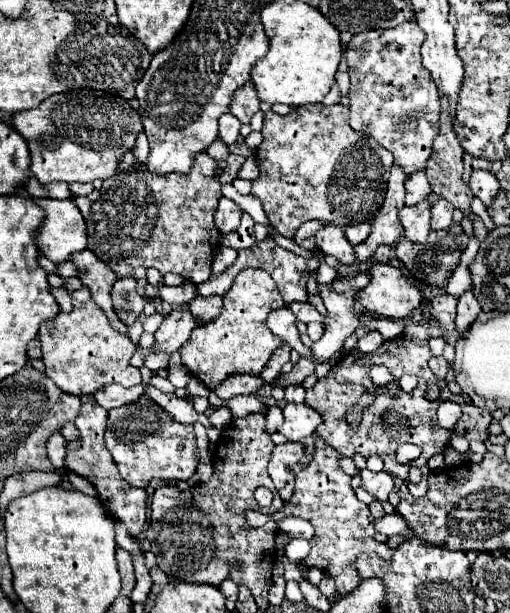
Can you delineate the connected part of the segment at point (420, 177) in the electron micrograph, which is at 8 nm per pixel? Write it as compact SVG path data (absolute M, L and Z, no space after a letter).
M416 171L414 175L410 175L408 183L404 187L406 187L406 205L420 203L420 199L430 195L430 183L428 183L424 171Z

